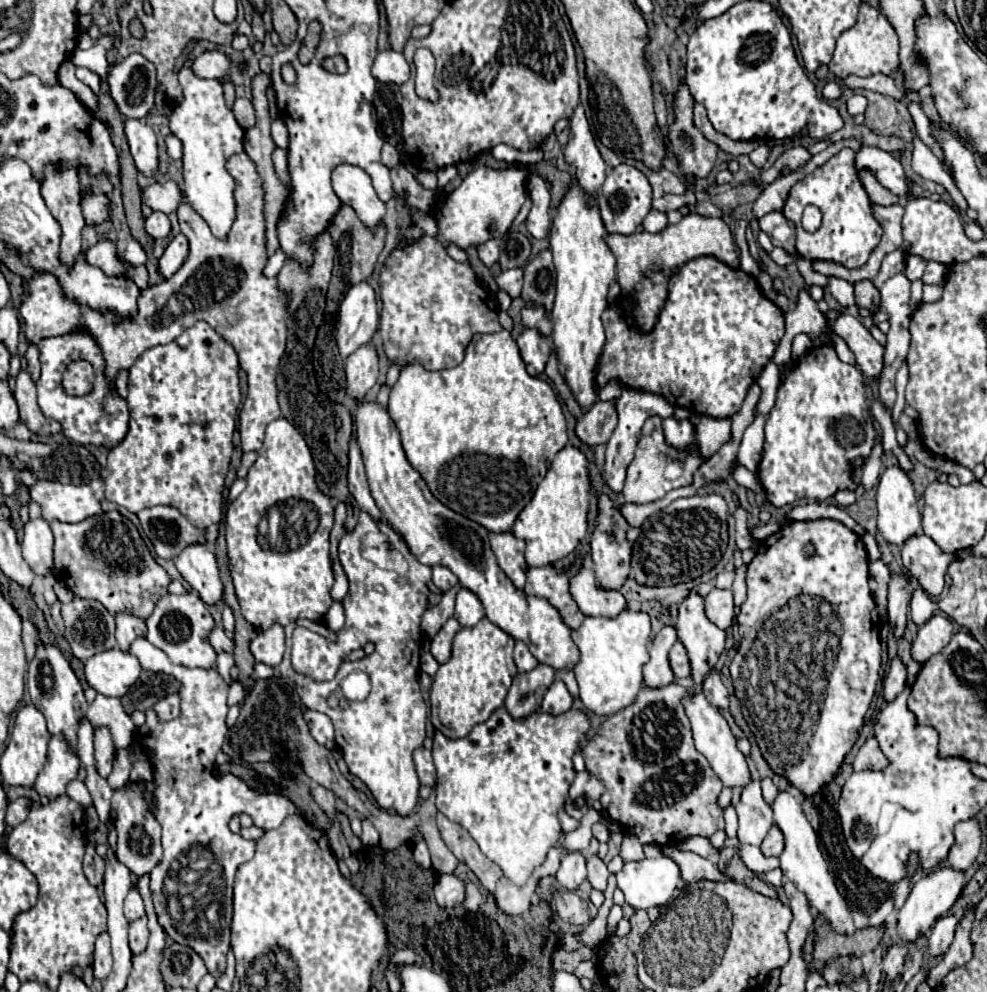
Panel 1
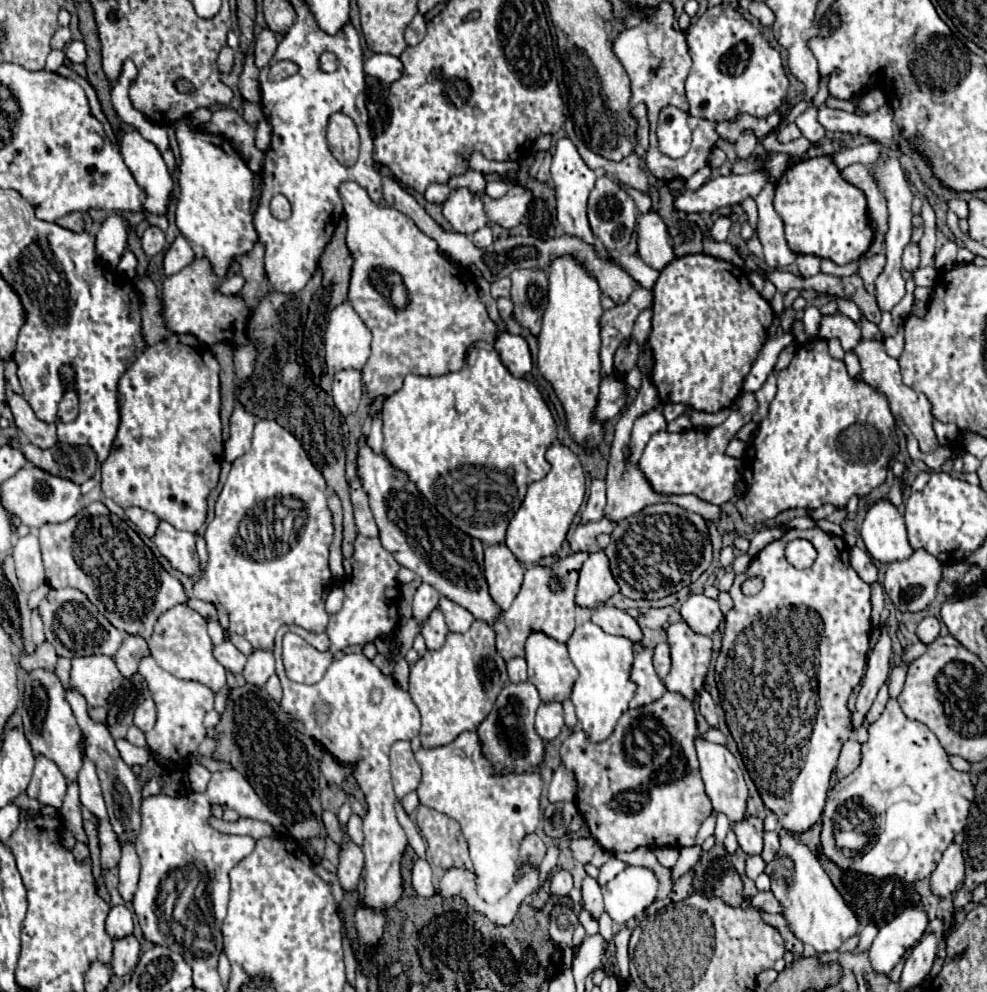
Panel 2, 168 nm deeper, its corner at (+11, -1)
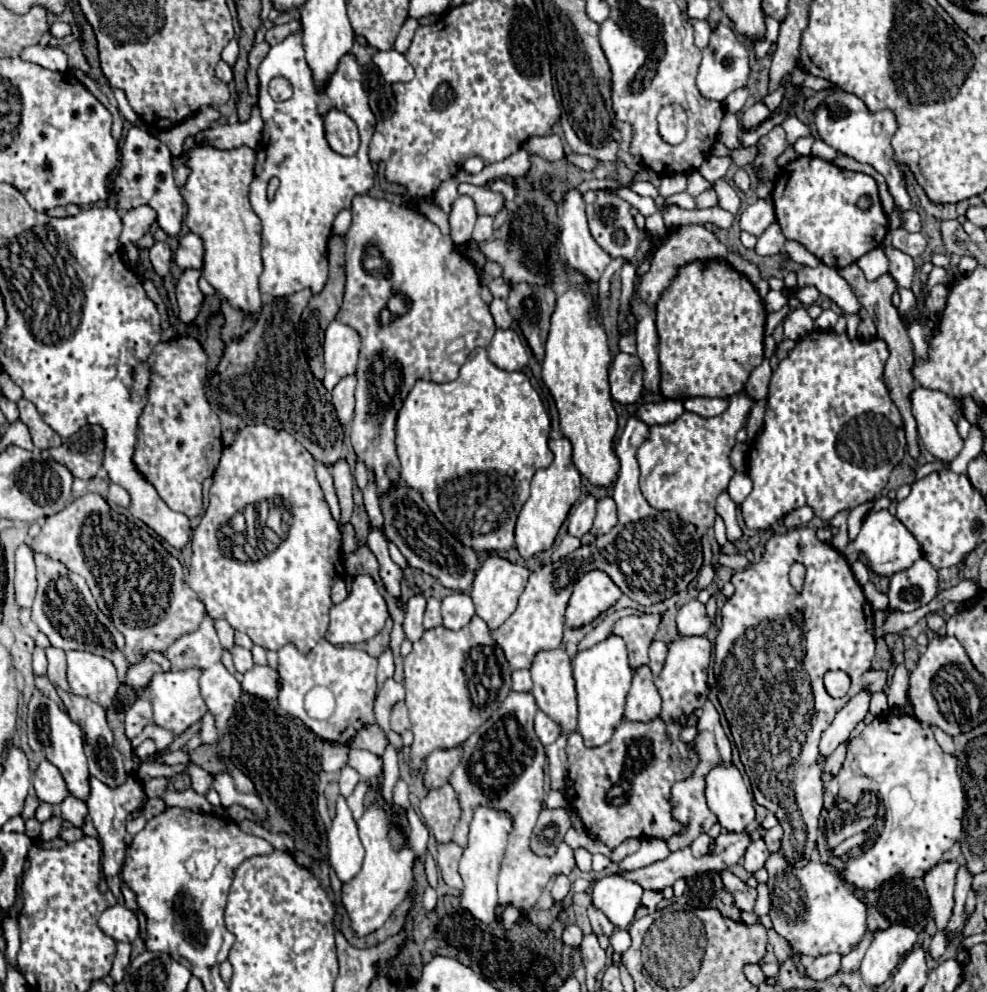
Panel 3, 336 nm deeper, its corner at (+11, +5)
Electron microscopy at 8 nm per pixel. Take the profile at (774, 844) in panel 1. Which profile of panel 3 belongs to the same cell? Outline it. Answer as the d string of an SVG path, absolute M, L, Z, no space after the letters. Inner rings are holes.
M774 826L774 828L764 832L764 842L766 842L770 852L778 852L780 850L780 838L782 838L782 828L780 826Z

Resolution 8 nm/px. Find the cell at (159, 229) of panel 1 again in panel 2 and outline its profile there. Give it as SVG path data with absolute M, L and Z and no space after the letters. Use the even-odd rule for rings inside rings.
M150 226L142 236L142 248L148 258L160 254L164 250L164 244L166 244L166 240L164 240L164 232L160 228Z

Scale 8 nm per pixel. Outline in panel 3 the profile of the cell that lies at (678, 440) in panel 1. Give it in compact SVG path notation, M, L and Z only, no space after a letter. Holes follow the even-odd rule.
M740 390L738 394L734 394L728 400L726 412L716 418L696 418L696 414L684 412L672 424L650 426L648 440L636 452L636 460L640 464L640 490L642 490L644 498L648 500L648 504L656 510L676 510L680 514L680 518L684 518L686 522L692 522L698 530L712 528L714 518L716 518L716 512L714 512L716 498L722 492L726 492L728 482L734 476L730 452L736 444L736 432L748 424L754 402L756 400L746 390Z

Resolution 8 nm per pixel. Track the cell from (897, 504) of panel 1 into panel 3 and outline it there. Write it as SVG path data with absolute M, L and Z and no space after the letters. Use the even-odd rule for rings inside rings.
M870 510L862 522L862 530L858 534L858 538L854 542L848 544L848 548L844 550L848 562L856 560L856 554L864 554L870 562L870 568L880 574L880 576L892 576L894 572L906 570L908 566L912 566L912 562L916 562L916 558L922 556L920 544L916 542L916 538L908 532L908 528L896 518L892 516L888 510Z

